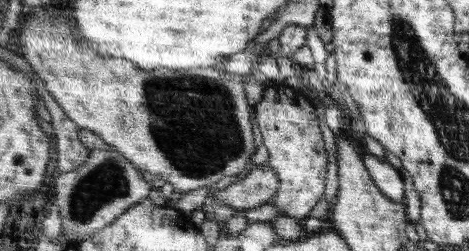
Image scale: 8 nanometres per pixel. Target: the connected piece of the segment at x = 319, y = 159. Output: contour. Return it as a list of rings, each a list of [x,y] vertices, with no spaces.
[[[285,81],[265,83],[262,100],[254,108],[257,128],[269,152],[269,167],[278,173],[278,191],[268,204],[285,211],[287,217],[301,222],[311,208],[321,200],[327,176],[327,152],[315,108],[307,102],[300,89],[285,86]]]

